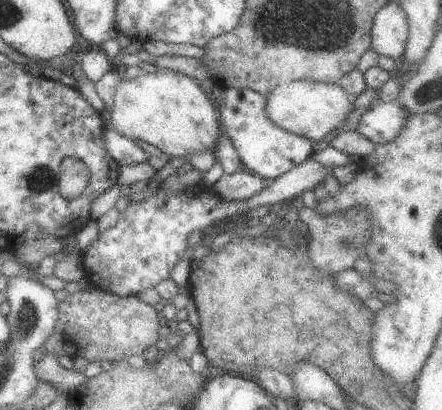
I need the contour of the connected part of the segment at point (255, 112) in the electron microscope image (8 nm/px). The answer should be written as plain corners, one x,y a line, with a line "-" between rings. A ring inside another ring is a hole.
222,88
218,99
218,121
232,143
239,161
262,178
274,180
313,154
313,143
306,137
285,131
268,120
264,97
247,88

